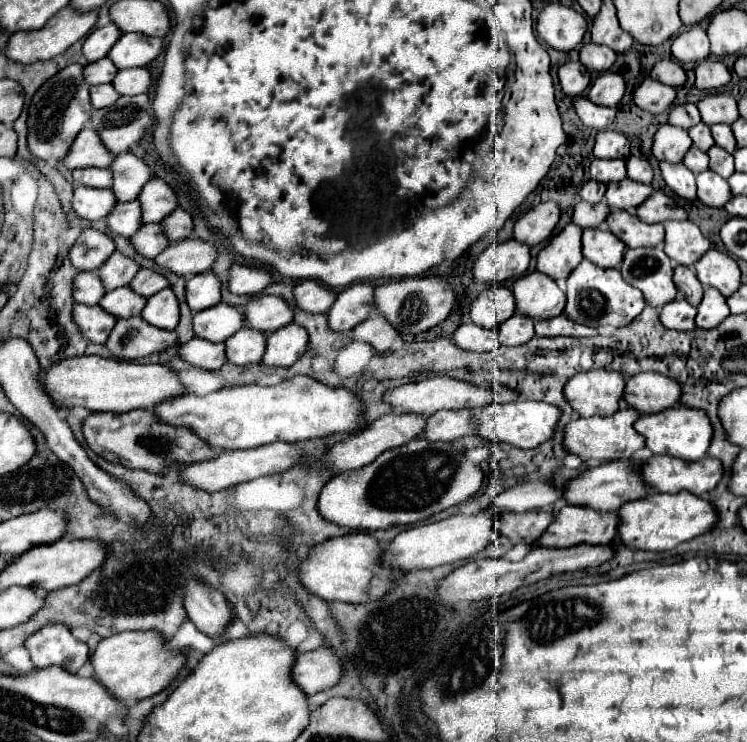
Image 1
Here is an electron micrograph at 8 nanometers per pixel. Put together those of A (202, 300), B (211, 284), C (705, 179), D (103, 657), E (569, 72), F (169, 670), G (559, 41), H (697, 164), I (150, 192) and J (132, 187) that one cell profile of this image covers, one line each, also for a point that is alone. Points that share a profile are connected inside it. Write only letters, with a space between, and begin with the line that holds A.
A B
C
D F
E
G
H
I
J

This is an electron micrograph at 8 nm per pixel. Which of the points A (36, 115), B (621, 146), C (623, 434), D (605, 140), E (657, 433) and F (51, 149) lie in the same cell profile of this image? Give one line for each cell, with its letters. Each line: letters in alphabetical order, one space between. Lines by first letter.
A F
B D
C
E

